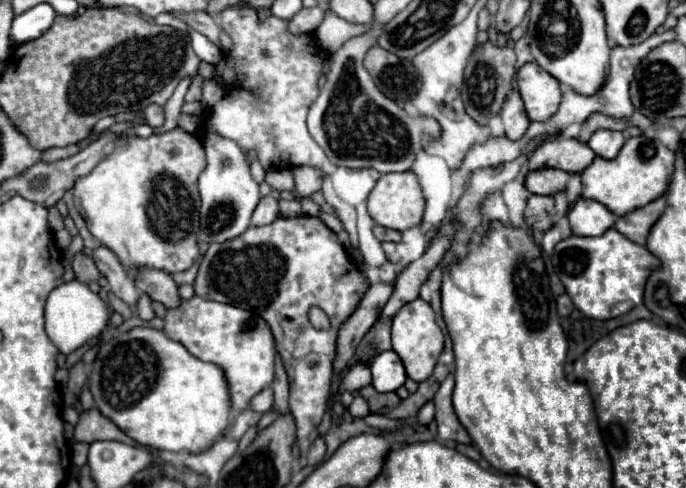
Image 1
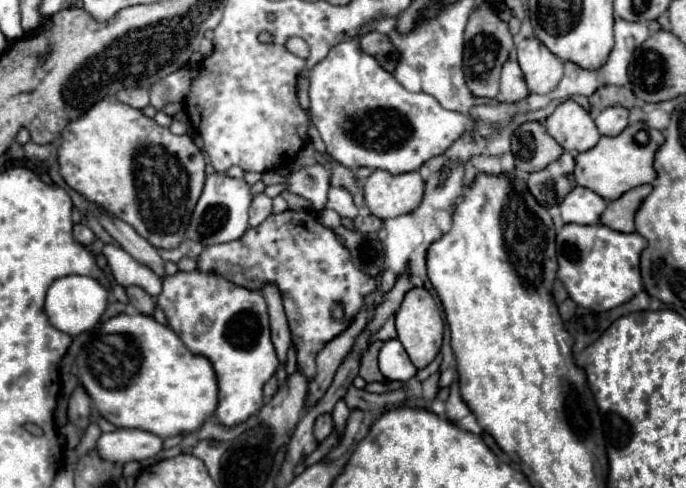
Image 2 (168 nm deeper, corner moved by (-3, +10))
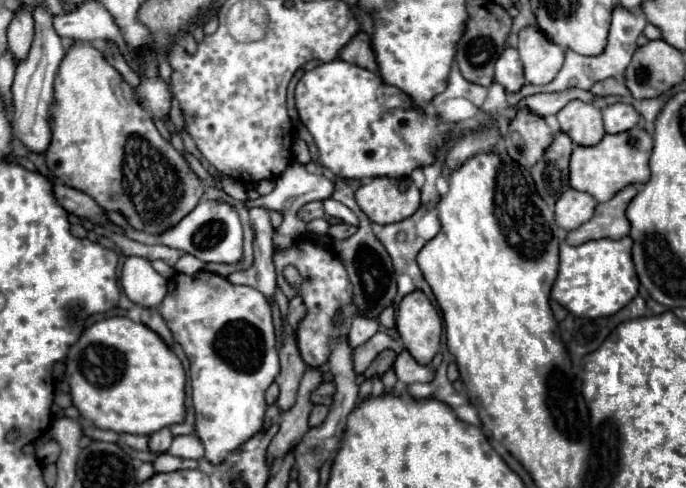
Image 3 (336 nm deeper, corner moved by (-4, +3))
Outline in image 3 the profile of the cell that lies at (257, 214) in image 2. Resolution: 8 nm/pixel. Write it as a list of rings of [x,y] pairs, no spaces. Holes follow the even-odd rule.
[[[250,209],[250,227],[254,229],[254,265],[246,271],[238,271],[230,281],[258,289],[272,303],[276,295],[276,273],[272,263],[274,227],[270,223],[268,209]]]

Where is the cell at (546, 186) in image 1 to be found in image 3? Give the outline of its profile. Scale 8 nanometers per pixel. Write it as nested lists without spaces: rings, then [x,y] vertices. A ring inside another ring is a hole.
[[[520,111],[520,115],[510,121],[506,149],[518,165],[532,169],[544,157],[544,151],[554,143],[554,137],[556,133],[544,123],[544,119],[532,115],[530,111]]]

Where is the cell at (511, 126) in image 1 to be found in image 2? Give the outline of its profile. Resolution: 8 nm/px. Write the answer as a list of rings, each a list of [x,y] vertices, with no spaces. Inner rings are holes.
[[[509,58],[507,64],[503,64],[501,72],[501,90],[499,90],[499,100],[501,102],[517,102],[527,96],[527,86],[523,80],[523,72],[517,64],[515,58]]]

